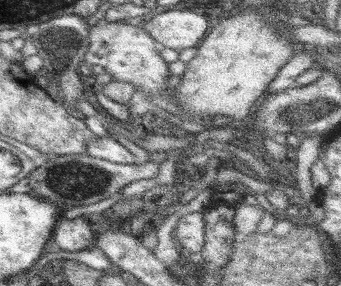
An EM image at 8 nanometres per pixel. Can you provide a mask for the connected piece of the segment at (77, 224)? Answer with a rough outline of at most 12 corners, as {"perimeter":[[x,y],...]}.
{"perimeter":[[59,218],[52,238],[63,256],[86,250],[88,221]]}

